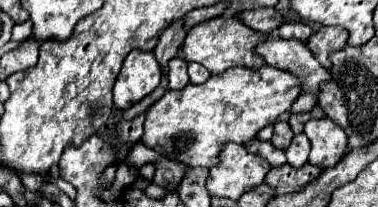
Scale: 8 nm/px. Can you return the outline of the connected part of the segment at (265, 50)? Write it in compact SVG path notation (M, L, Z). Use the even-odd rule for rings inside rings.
M269 37L267 43L259 45L255 51L265 59L267 65L293 73L301 83L301 93L319 95L319 85L331 81L329 71L321 67L313 53L309 53L307 45L297 39L285 41L279 37Z

